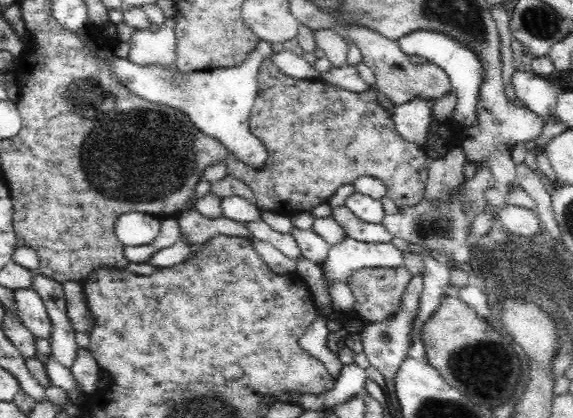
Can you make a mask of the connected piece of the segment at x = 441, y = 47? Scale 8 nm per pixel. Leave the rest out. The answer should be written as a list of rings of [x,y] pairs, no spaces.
[[[431,30],[414,31],[412,34],[404,35],[398,39],[399,49],[407,56],[420,55],[427,61],[431,61],[441,67],[450,78],[453,89],[458,94],[458,105],[451,118],[451,121],[460,124],[462,127],[470,127],[476,123],[476,101],[480,95],[480,88],[484,73],[482,73],[481,59],[473,50],[470,50],[464,43],[457,42],[448,35]]]

